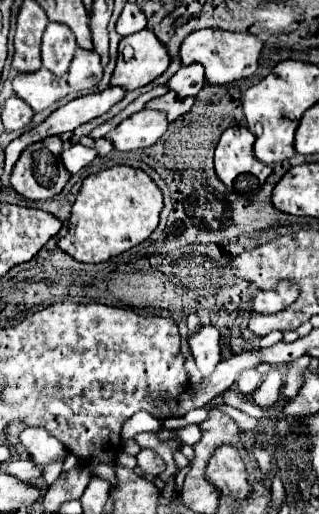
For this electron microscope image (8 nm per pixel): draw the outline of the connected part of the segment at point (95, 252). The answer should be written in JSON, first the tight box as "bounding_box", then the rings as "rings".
{"bounding_box":[58,165,162,263],"rings":[[[116,165],[88,175],[72,205],[68,235],[58,241],[58,247],[82,263],[108,261],[148,239],[158,227],[162,207],[162,191],[142,169]]]}

